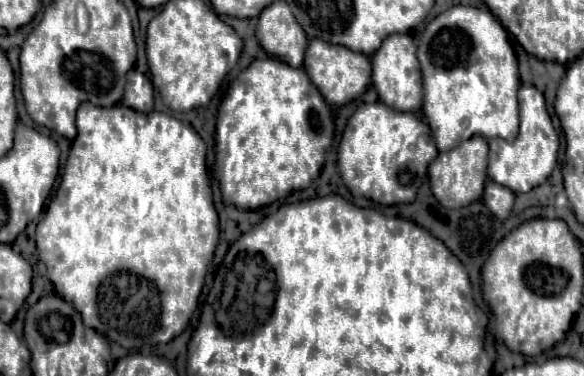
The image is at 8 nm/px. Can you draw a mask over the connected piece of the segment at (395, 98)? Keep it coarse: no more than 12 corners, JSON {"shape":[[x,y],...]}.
{"shape":[[389,35],[371,57],[379,99],[421,109],[417,43]]}

